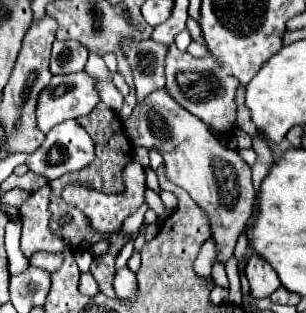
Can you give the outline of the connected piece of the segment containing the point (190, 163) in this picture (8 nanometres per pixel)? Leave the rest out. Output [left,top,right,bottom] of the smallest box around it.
[123,88,255,262]

